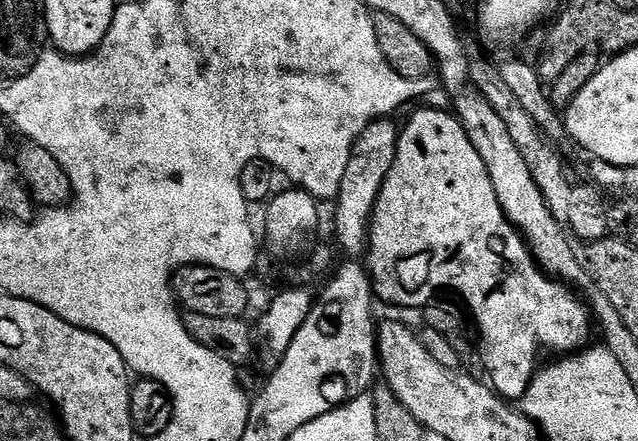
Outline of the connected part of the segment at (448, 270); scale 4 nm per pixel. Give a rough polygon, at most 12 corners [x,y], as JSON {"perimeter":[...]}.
{"perimeter":[[452,112],[400,130],[374,294],[454,289],[516,402],[591,309],[536,261]]}

